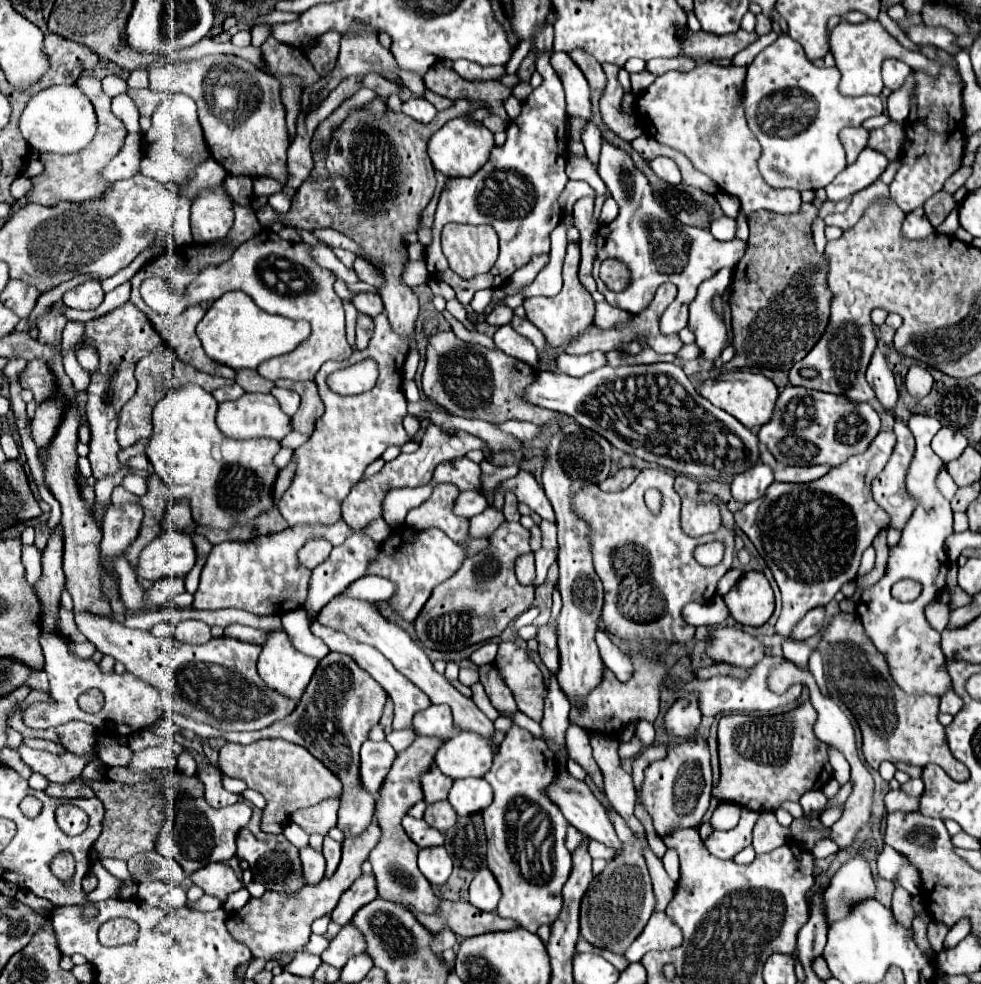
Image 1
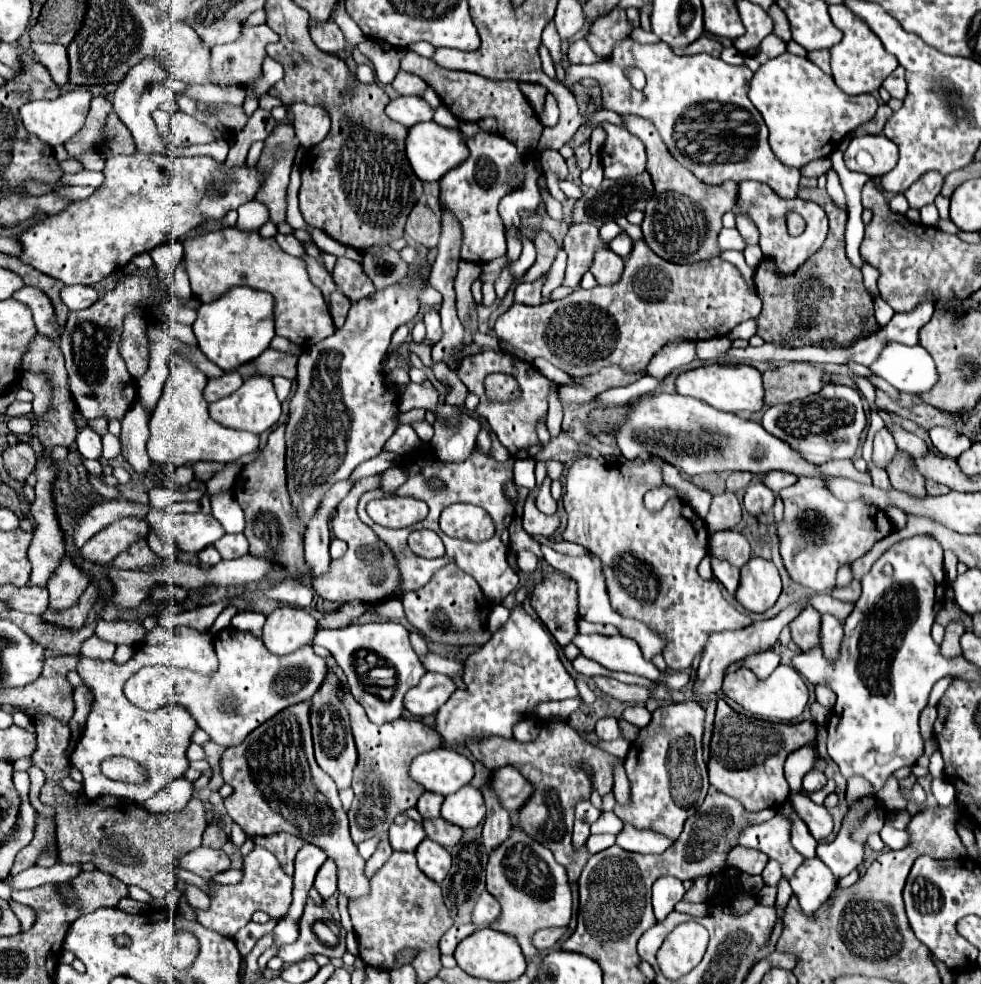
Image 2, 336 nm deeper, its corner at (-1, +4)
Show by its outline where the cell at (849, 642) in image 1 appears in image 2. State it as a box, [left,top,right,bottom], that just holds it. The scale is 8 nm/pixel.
[790,605,820,651]

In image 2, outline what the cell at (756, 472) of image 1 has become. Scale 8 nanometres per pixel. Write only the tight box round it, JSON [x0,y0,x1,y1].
[744,481,774,515]

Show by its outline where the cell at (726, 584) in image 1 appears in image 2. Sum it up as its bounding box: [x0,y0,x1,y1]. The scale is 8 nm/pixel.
[709,530,751,569]

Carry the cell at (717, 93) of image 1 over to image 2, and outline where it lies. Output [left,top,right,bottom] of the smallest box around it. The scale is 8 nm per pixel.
[566,37,800,199]

